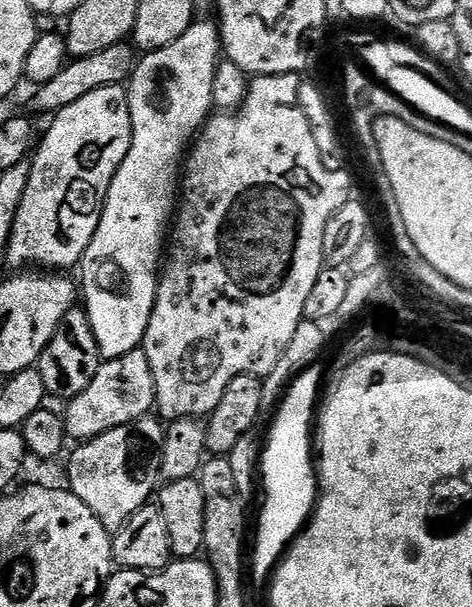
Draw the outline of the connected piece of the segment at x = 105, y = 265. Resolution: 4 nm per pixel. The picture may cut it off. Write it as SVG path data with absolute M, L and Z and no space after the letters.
M194 20L193 26L183 31L175 43L150 49L142 57L145 58L142 61L140 58L134 64L133 76L127 82L133 124L131 151L127 151L119 171L115 171L115 179L111 179L99 227L95 227L95 235L82 255L79 266L79 289L83 301L85 297L83 308L89 316L91 331L95 331L95 343L99 343L101 356L107 361L142 348L145 340L147 323L151 319L157 294L159 270L167 249L167 234L179 201L179 178L183 173L183 162L191 142L200 134L213 109L211 87L215 84L215 67L223 57L218 22Z

